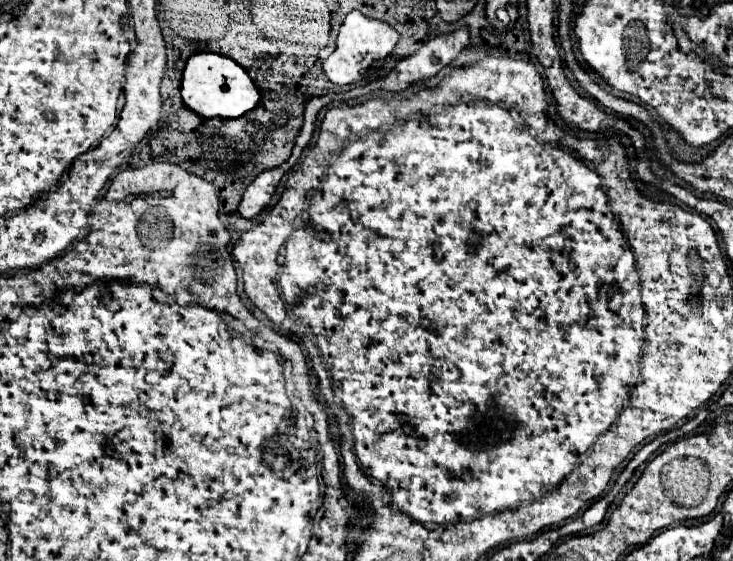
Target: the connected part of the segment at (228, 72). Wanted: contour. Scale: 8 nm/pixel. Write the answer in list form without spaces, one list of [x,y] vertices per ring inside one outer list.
[[[195,53],[189,57],[187,67],[183,71],[181,95],[189,109],[193,109],[201,117],[225,117],[237,119],[249,111],[253,111],[261,101],[261,91],[249,73],[237,65],[233,59],[217,55],[217,53]]]

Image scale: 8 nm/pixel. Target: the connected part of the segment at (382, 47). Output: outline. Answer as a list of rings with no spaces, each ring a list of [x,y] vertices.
[[[351,11],[339,29],[335,51],[323,61],[323,71],[329,77],[329,81],[335,85],[357,83],[367,75],[367,69],[371,67],[373,61],[377,61],[377,59],[383,61],[391,55],[397,41],[399,41],[399,33],[385,21],[369,19],[369,17],[361,15],[359,11]]]

